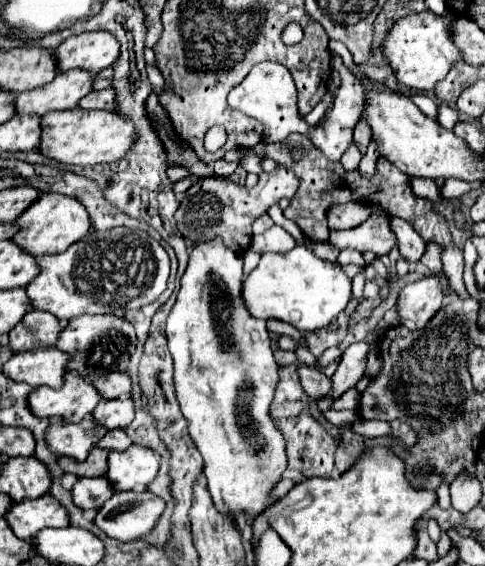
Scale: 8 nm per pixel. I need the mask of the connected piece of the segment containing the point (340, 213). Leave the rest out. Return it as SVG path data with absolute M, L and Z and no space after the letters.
M348 203L348 205L334 205L332 211L328 211L328 227L342 231L352 229L364 223L372 215L372 207L360 205L360 203Z

